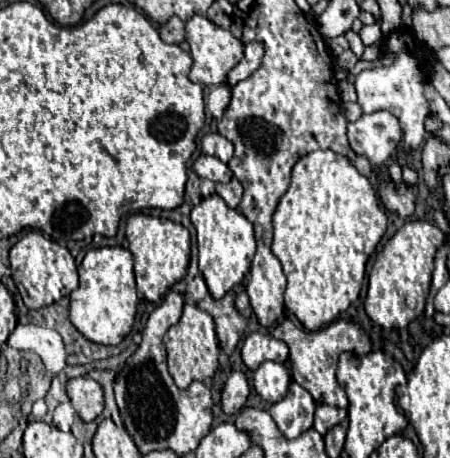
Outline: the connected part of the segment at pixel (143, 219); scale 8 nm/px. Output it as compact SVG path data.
M135 213L127 221L127 241L129 251L135 261L135 281L137 291L153 303L161 303L165 293L185 277L189 267L191 239L189 231L181 223L173 223L169 219L159 219L143 213Z

